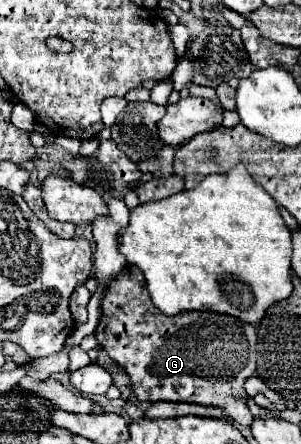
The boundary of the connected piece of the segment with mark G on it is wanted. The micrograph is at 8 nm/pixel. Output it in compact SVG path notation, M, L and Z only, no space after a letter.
M125 265L107 285L95 337L107 355L131 377L131 389L137 401L213 405L223 409L227 421L247 425L249 409L241 389L247 377L257 371L255 327L257 325L241 323L235 317L205 311L167 317L153 305L141 269Z

